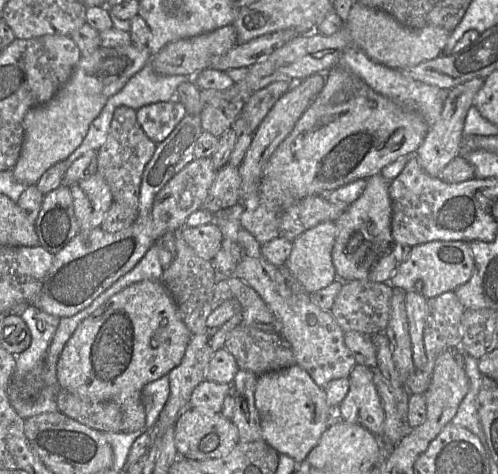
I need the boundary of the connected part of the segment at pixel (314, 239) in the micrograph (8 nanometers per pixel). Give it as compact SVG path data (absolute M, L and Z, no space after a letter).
M325 221L305 231L293 242L286 266L310 295L336 280L332 261L335 240L336 223Z

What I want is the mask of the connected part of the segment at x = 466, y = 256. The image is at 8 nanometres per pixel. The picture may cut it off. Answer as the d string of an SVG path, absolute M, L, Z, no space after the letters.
M435 240L411 247L409 256L397 265L389 284L404 292L419 292L429 299L448 291L454 291L467 283L474 270L475 261L469 243Z

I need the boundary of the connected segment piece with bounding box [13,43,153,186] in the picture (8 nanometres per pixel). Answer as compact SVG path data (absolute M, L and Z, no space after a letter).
M128 46L116 48L99 47L93 53L82 56L70 79L48 102L27 111L23 120L24 140L18 161L13 168L15 179L25 185L36 185L41 176L54 164L66 160L83 142L93 120L100 114L108 99L118 93L153 56L147 46Z

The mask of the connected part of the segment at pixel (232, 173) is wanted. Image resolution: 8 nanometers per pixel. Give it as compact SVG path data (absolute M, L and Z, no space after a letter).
M224 165L217 172L201 208L214 214L222 209L236 207L240 203L241 184L239 167Z

